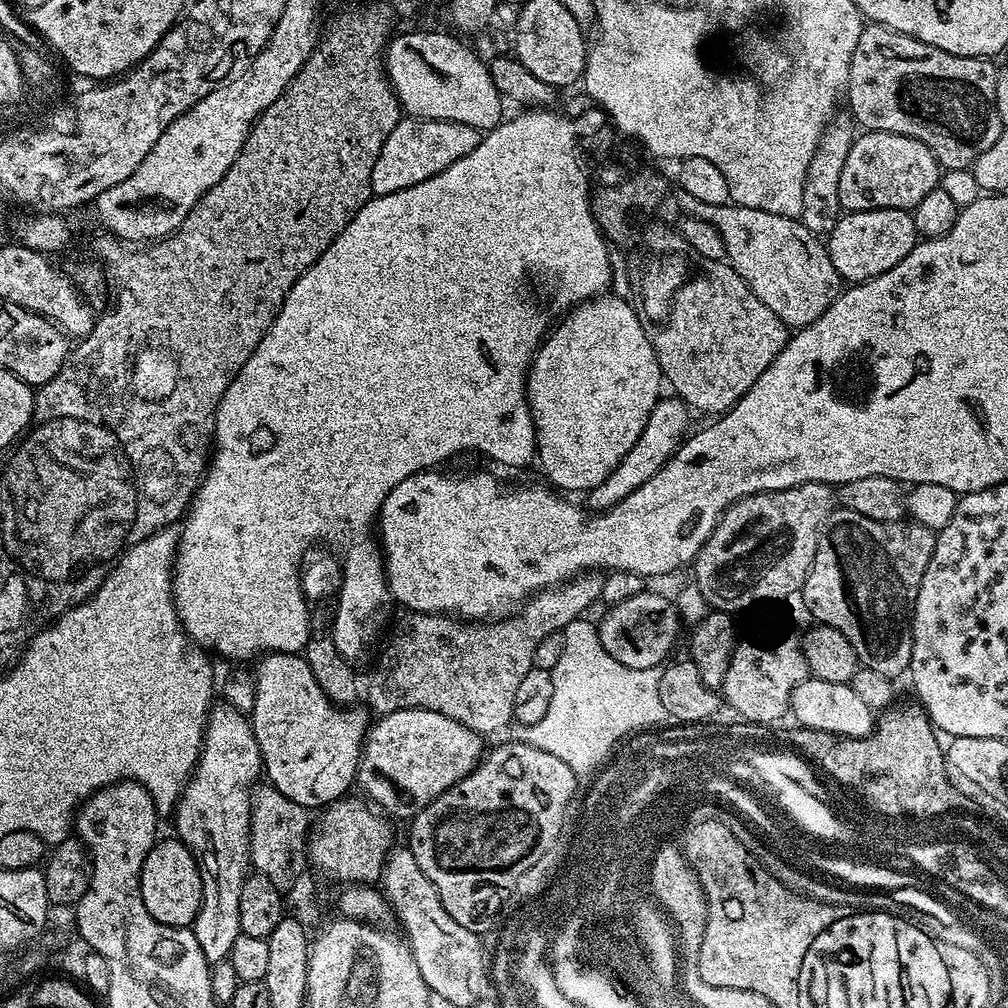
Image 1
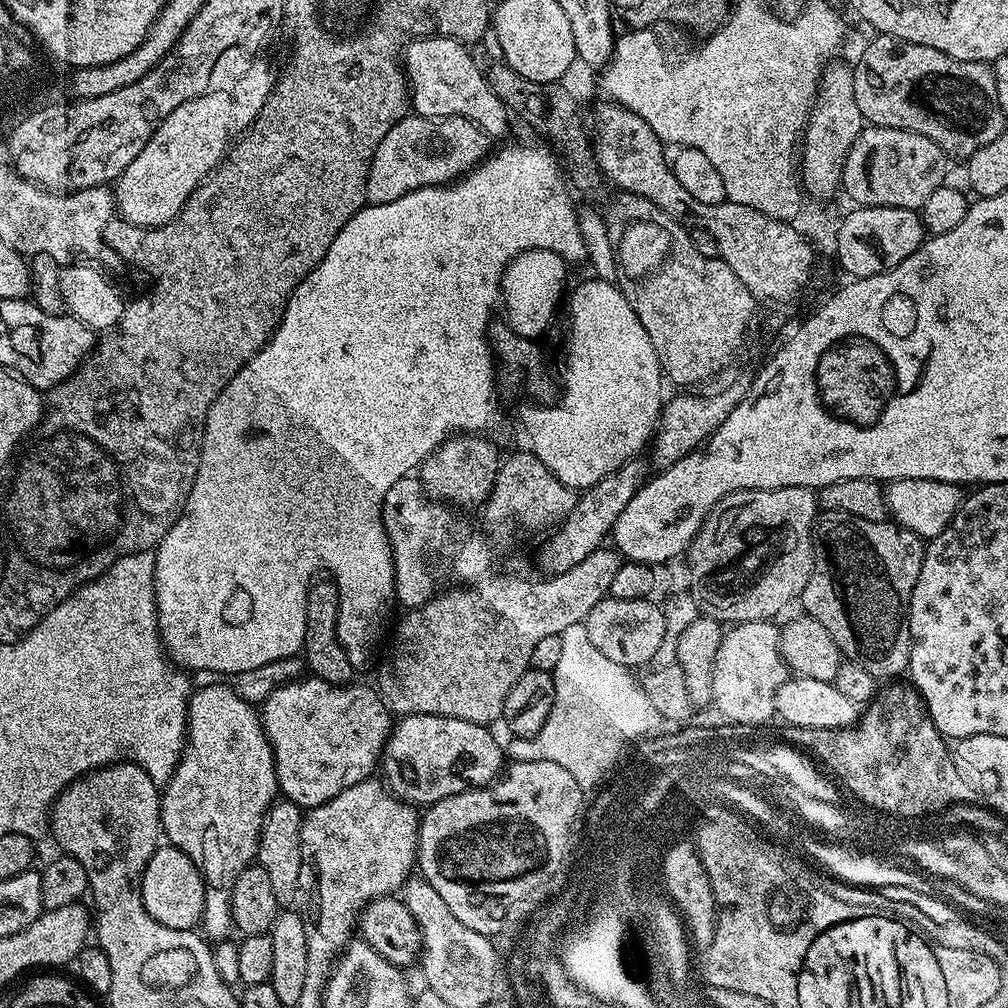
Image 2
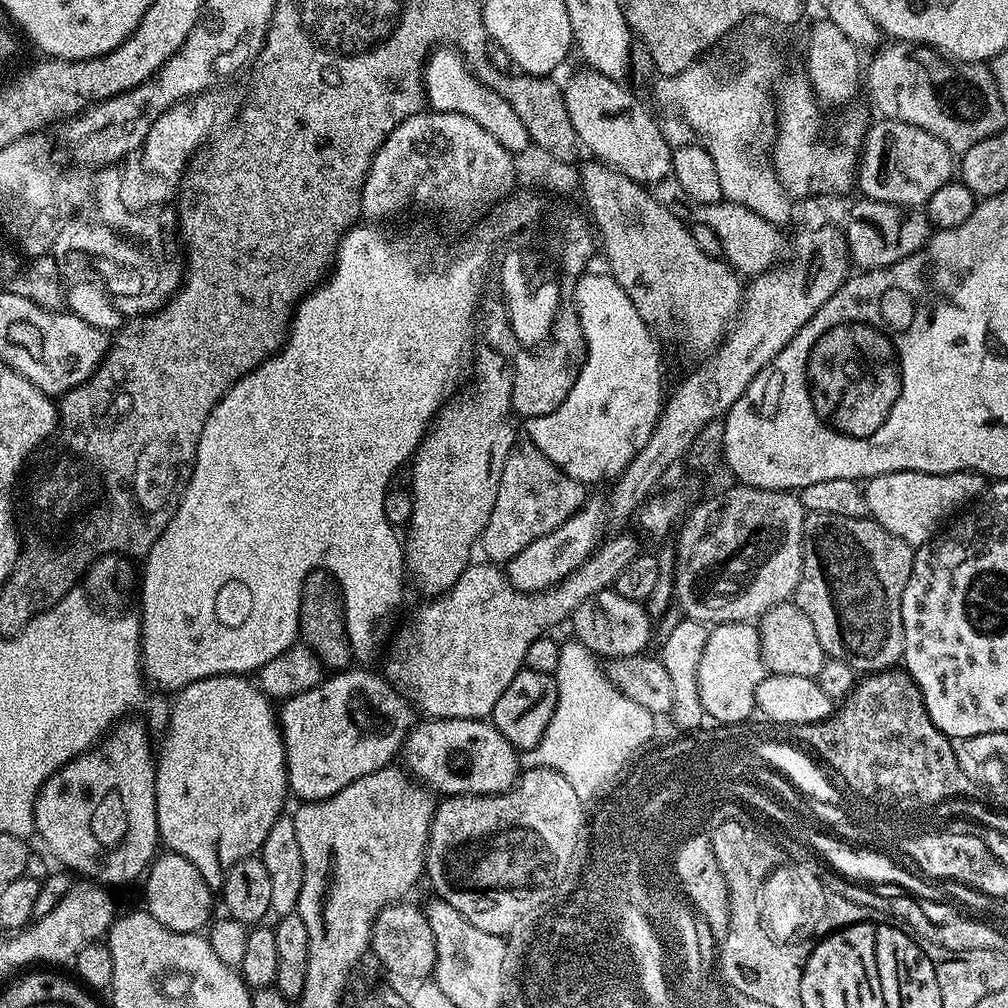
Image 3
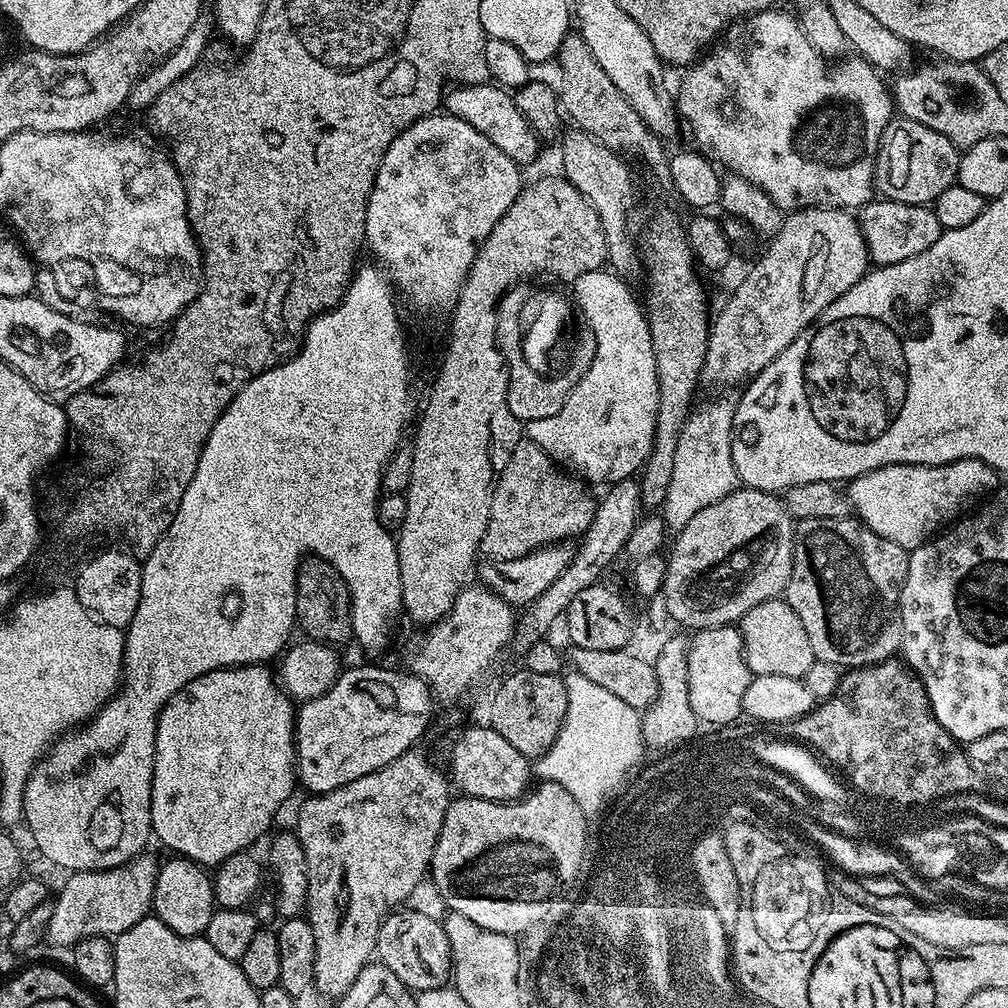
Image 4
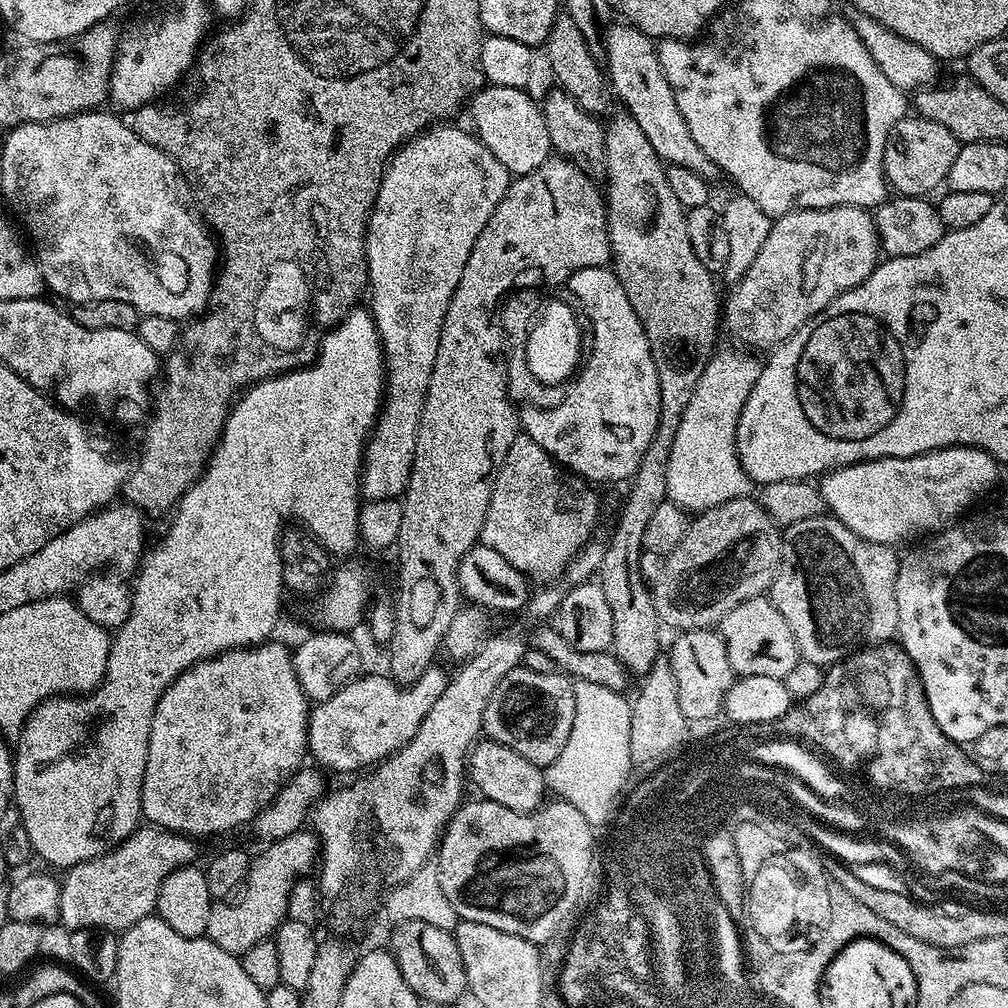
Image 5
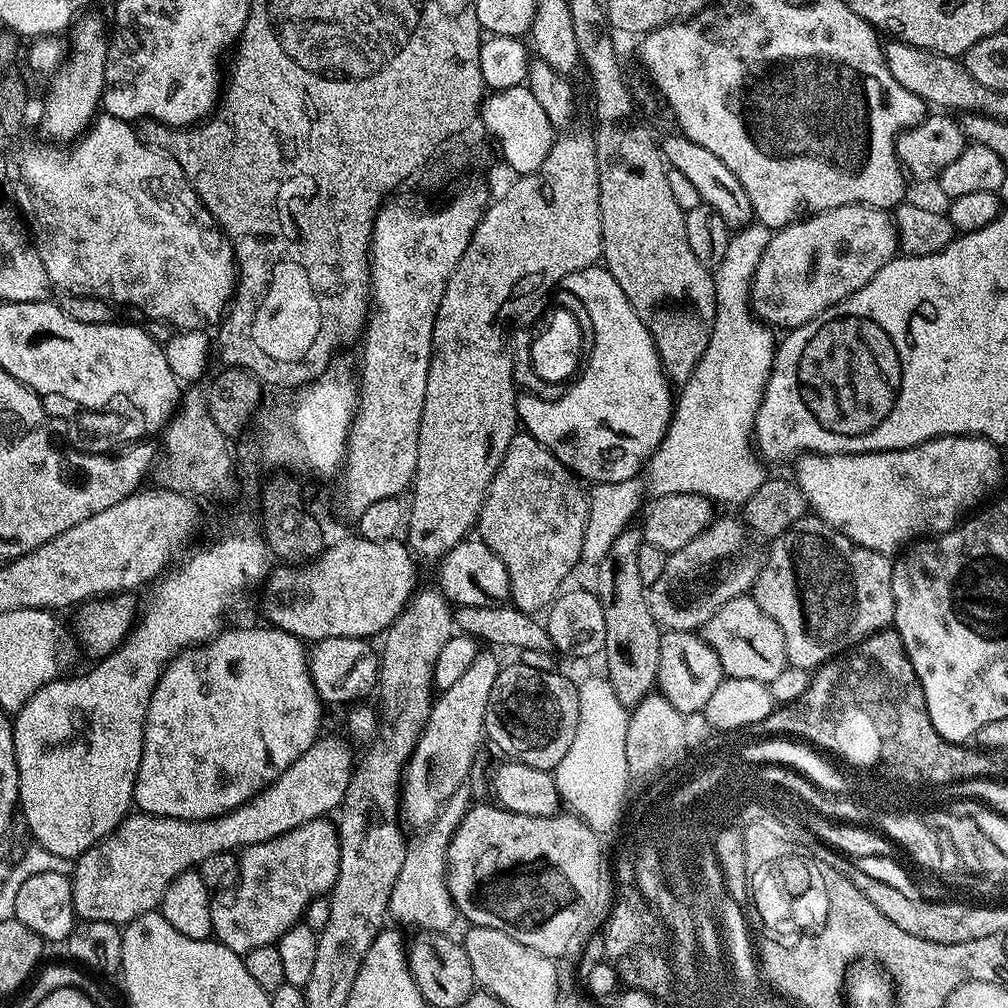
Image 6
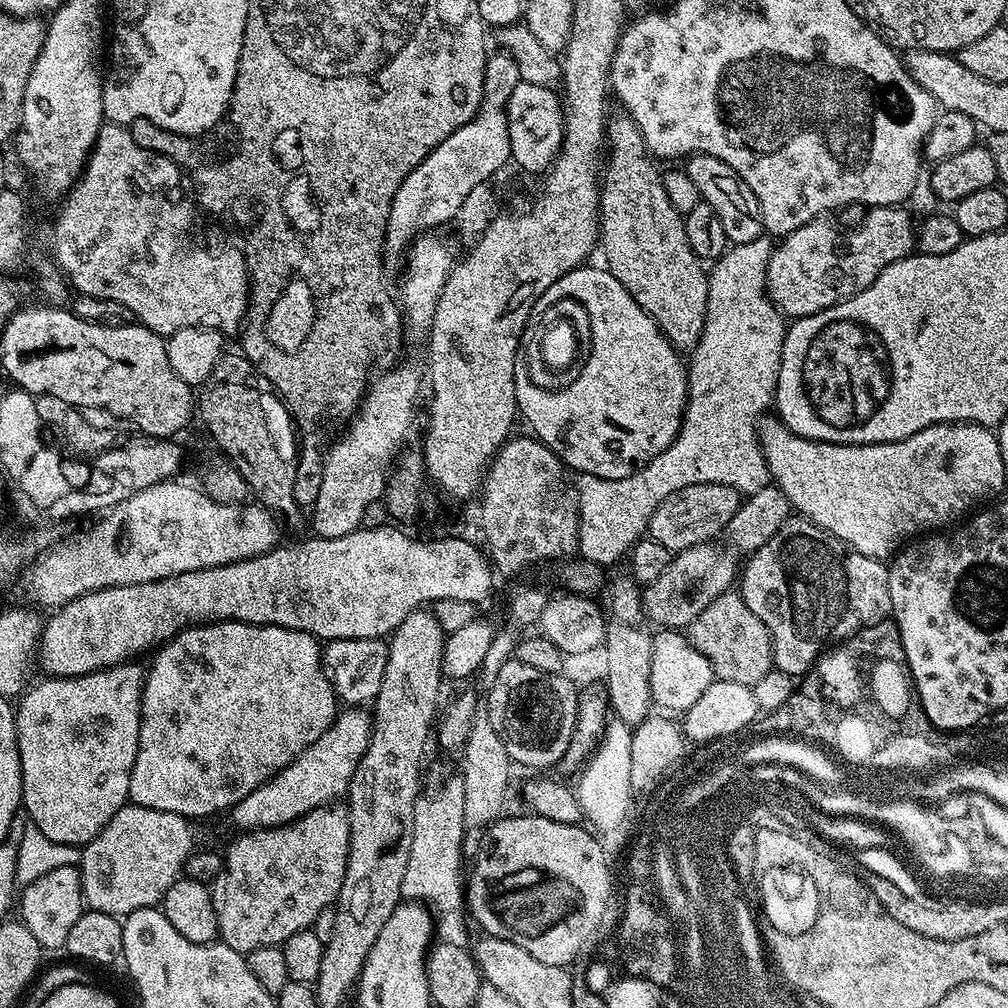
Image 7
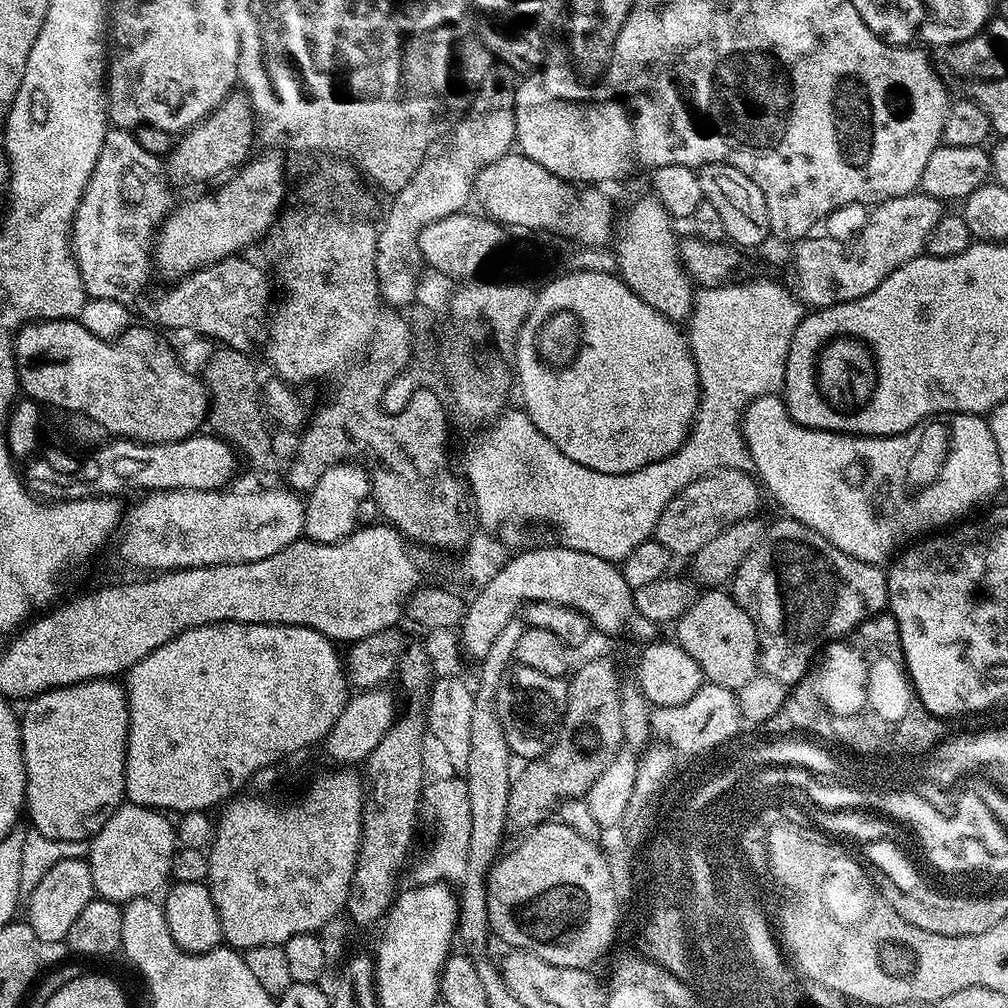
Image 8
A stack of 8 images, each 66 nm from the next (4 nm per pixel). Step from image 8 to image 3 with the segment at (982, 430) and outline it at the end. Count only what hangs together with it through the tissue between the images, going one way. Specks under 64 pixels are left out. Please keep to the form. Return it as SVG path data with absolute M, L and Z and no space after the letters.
M891 472L874 476L863 485L868 516L877 520L886 530L890 530L890 534L898 534L902 542L913 546L932 539L945 527L949 518L955 517L983 496L985 487L985 477L979 472L955 472L945 476L921 472Z

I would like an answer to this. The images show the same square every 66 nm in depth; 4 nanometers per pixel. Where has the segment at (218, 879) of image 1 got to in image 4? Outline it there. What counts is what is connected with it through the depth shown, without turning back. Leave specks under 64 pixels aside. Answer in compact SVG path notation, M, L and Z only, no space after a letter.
M242 664L239 668L219 668L214 670L210 674L202 674L202 678L194 678L194 682L190 682L186 686L182 686L182 690L178 690L170 698L170 702L166 702L166 706L160 712L160 717L156 723L156 741L154 742L154 778L152 779L152 785L150 786L150 818L152 819L152 831L155 839L161 840L166 847L169 848L169 853L175 854L177 857L193 860L194 863L203 866L205 869L212 870L220 865L226 858L230 858L230 854L235 852L242 852L251 849L252 843L267 830L272 824L272 819L276 816L276 811L287 802L292 796L292 787L297 787L298 784L298 773L296 771L296 713L297 709L294 707L294 700L288 693L285 692L284 688L278 683L277 677L272 676L267 672L267 667L264 664Z

